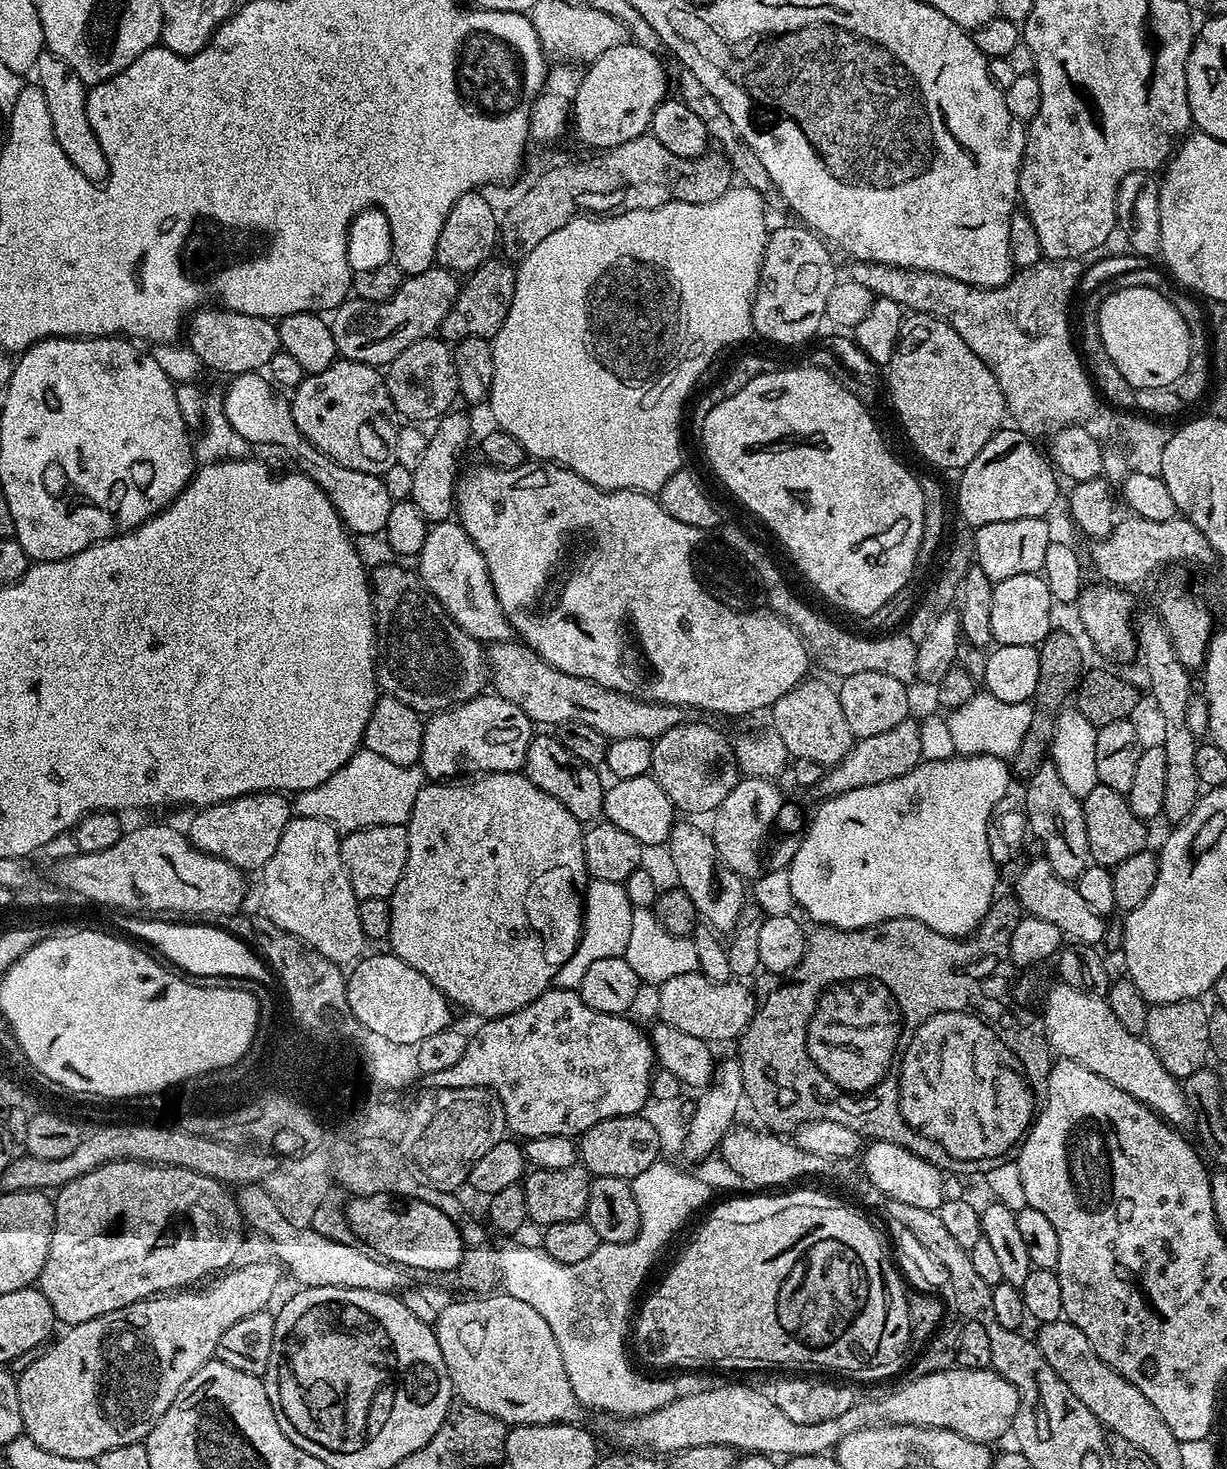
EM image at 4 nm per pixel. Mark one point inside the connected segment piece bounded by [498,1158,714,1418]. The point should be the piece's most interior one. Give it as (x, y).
(587, 1305)

